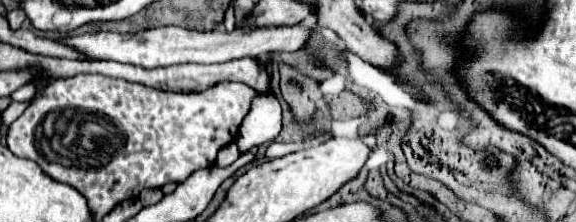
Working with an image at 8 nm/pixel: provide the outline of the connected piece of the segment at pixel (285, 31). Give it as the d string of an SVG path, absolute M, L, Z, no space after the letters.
M163 26L155 30L143 30L137 34L117 34L117 32L97 32L97 34L83 34L73 38L63 38L63 44L79 48L87 56L95 60L115 60L123 64L135 64L143 68L159 68L159 66L173 66L173 64L187 64L187 62L229 62L245 56L263 56L269 52L295 52L307 44L311 38L309 26L239 26L233 32L213 30L213 32L197 32L179 26Z

